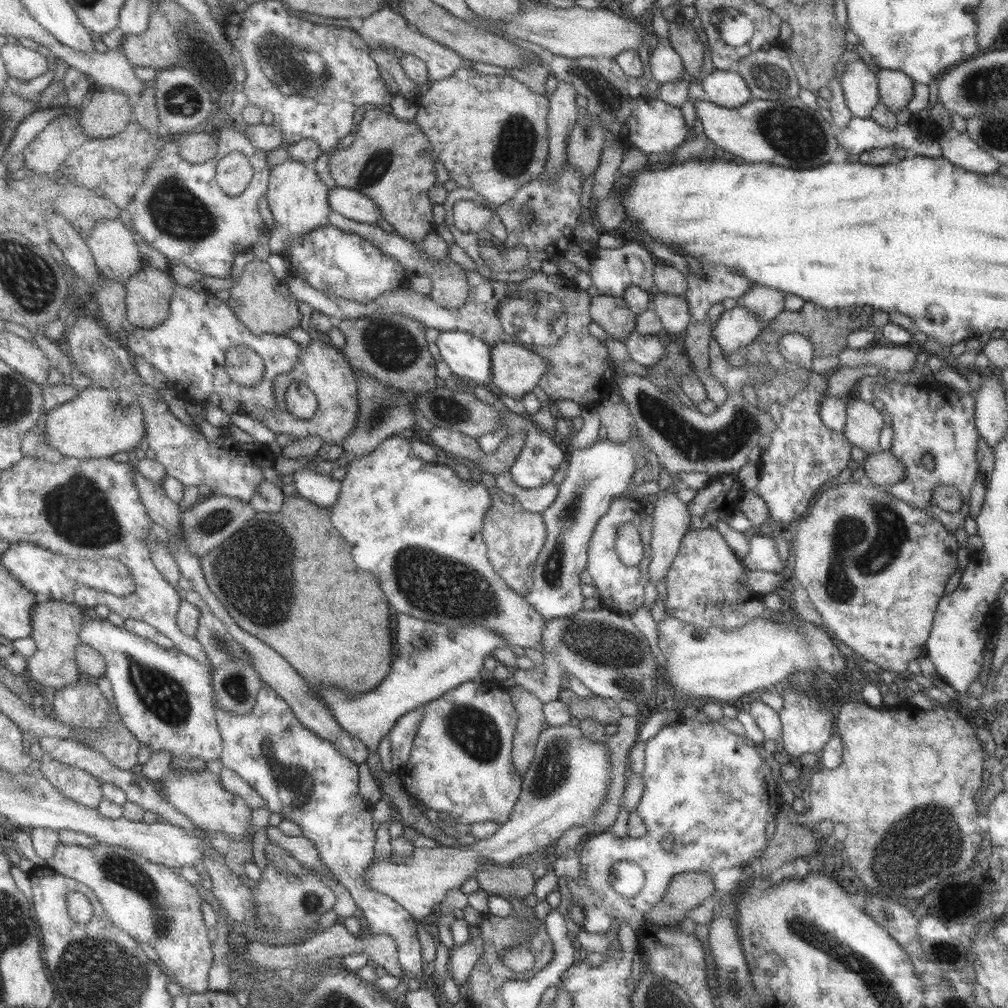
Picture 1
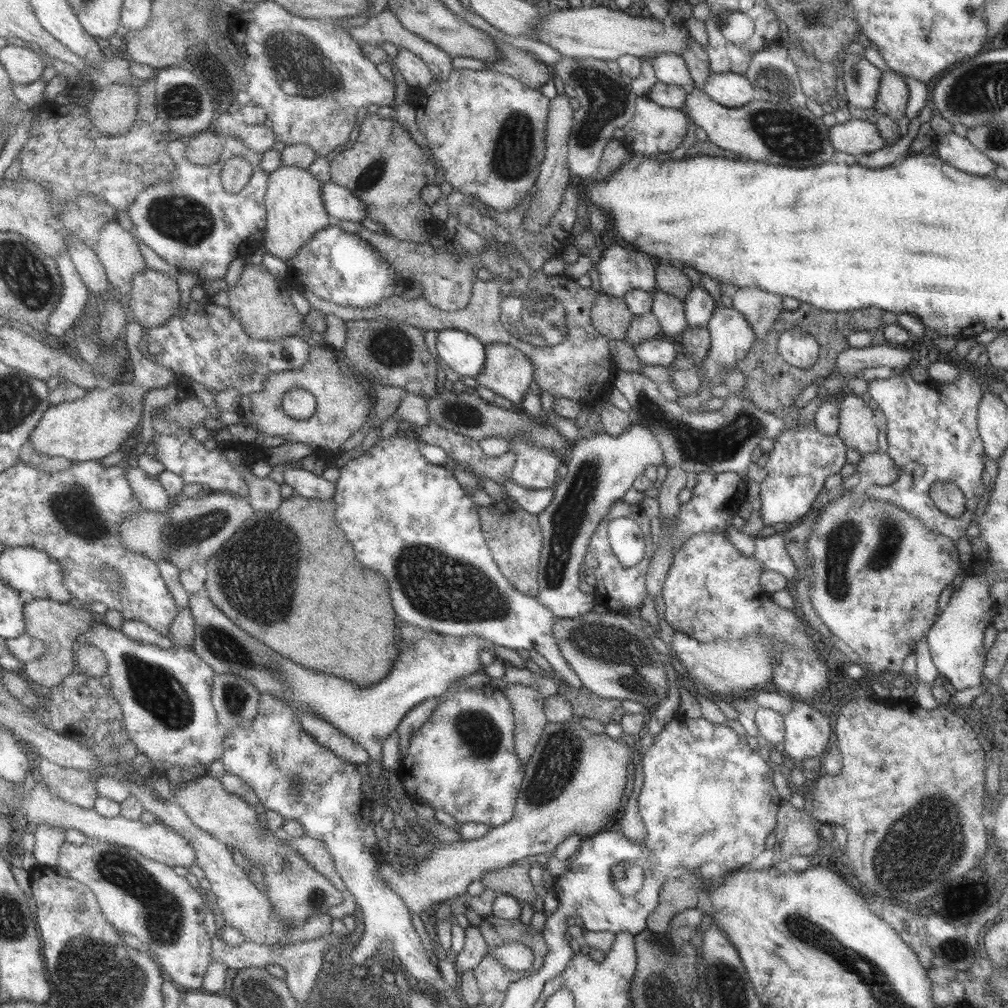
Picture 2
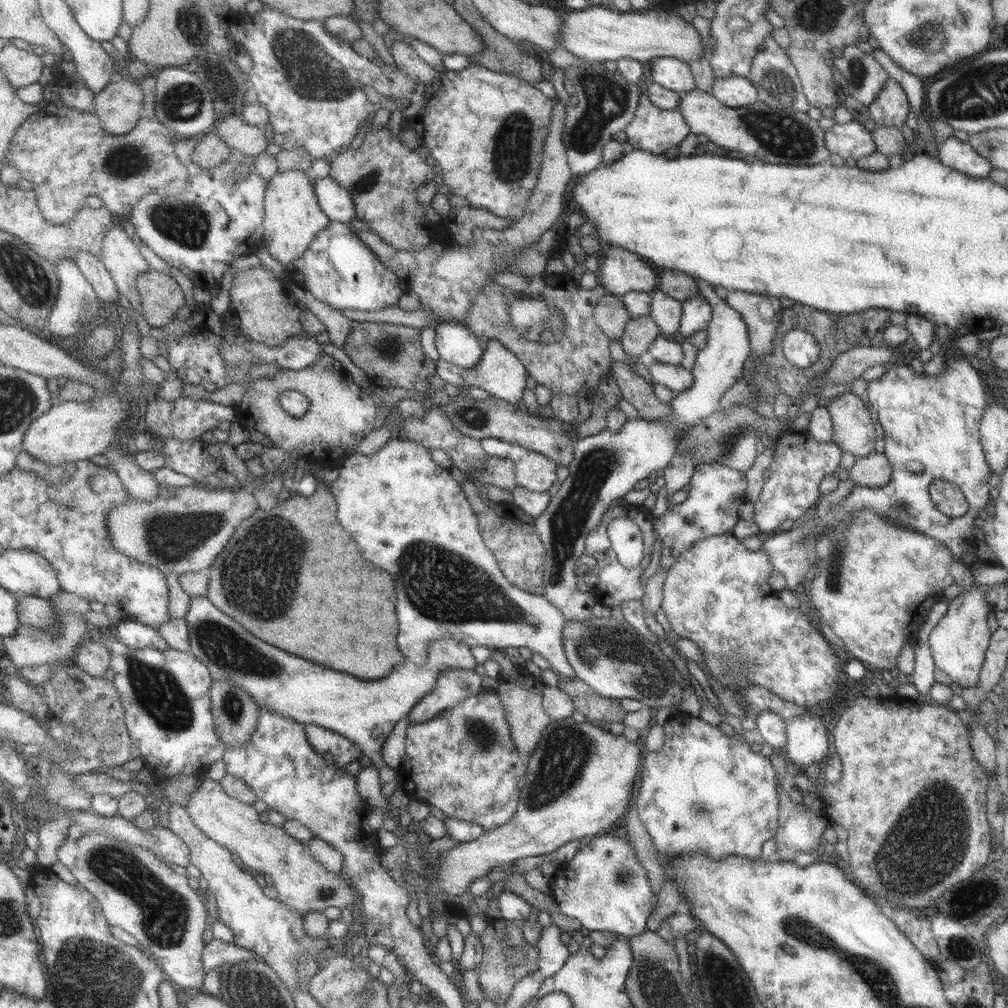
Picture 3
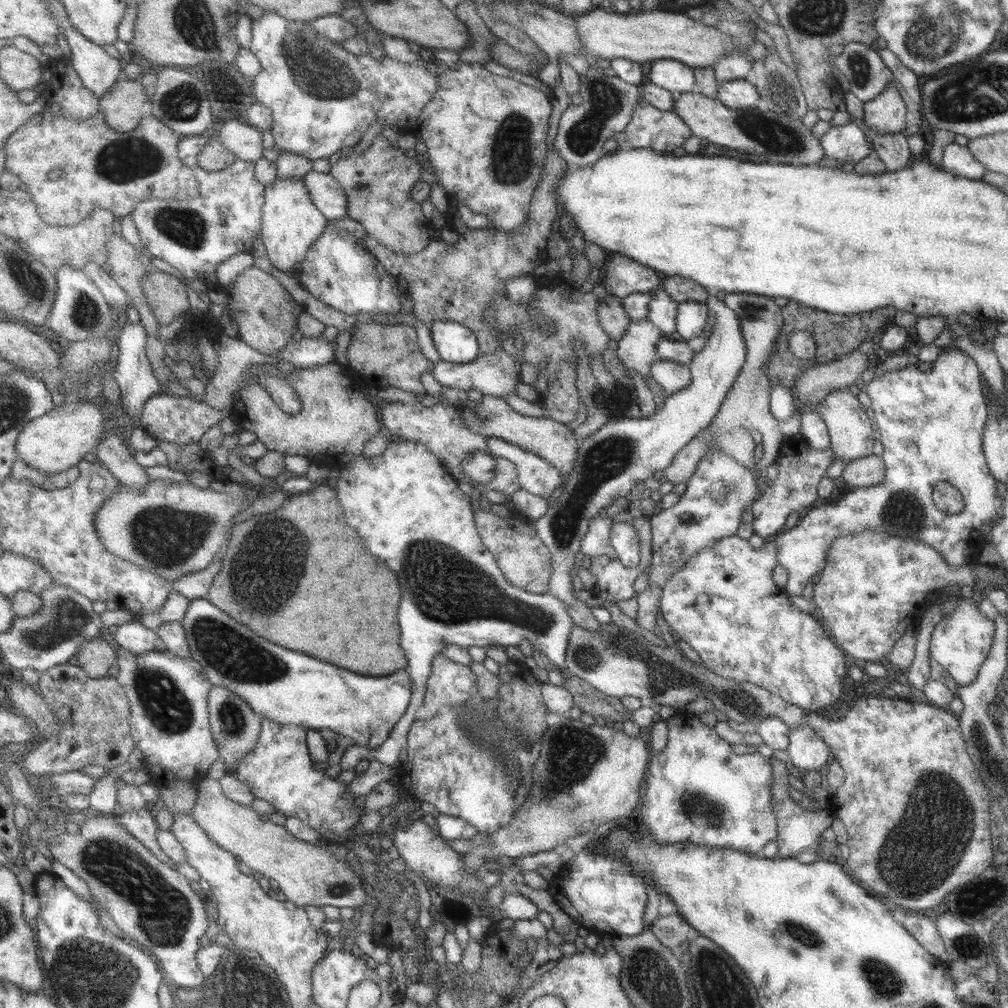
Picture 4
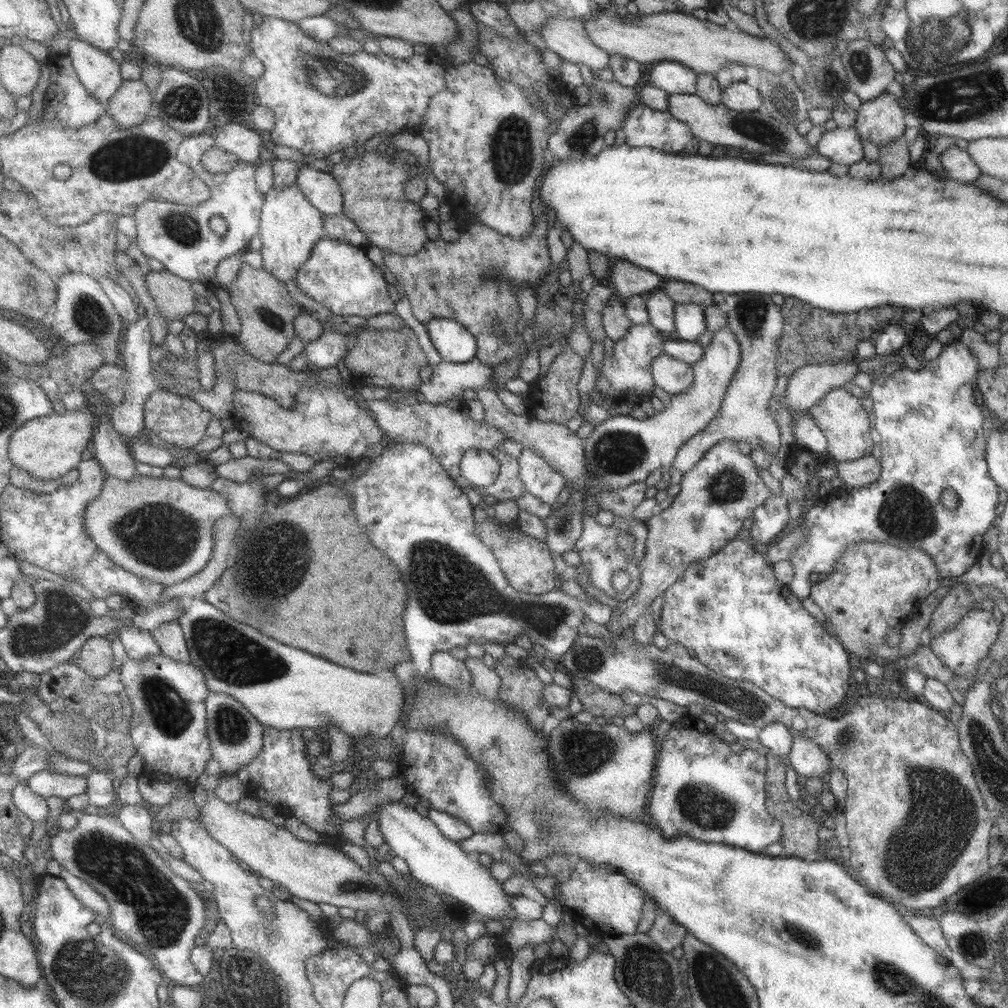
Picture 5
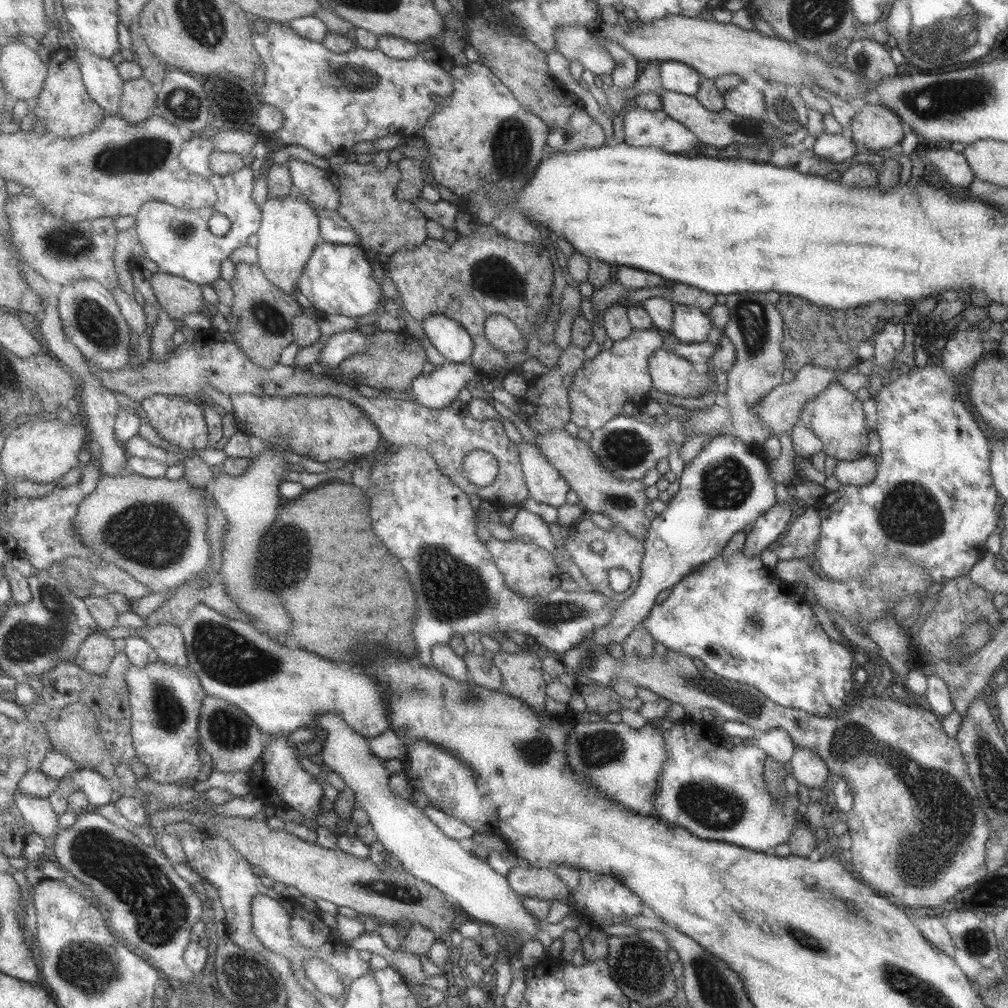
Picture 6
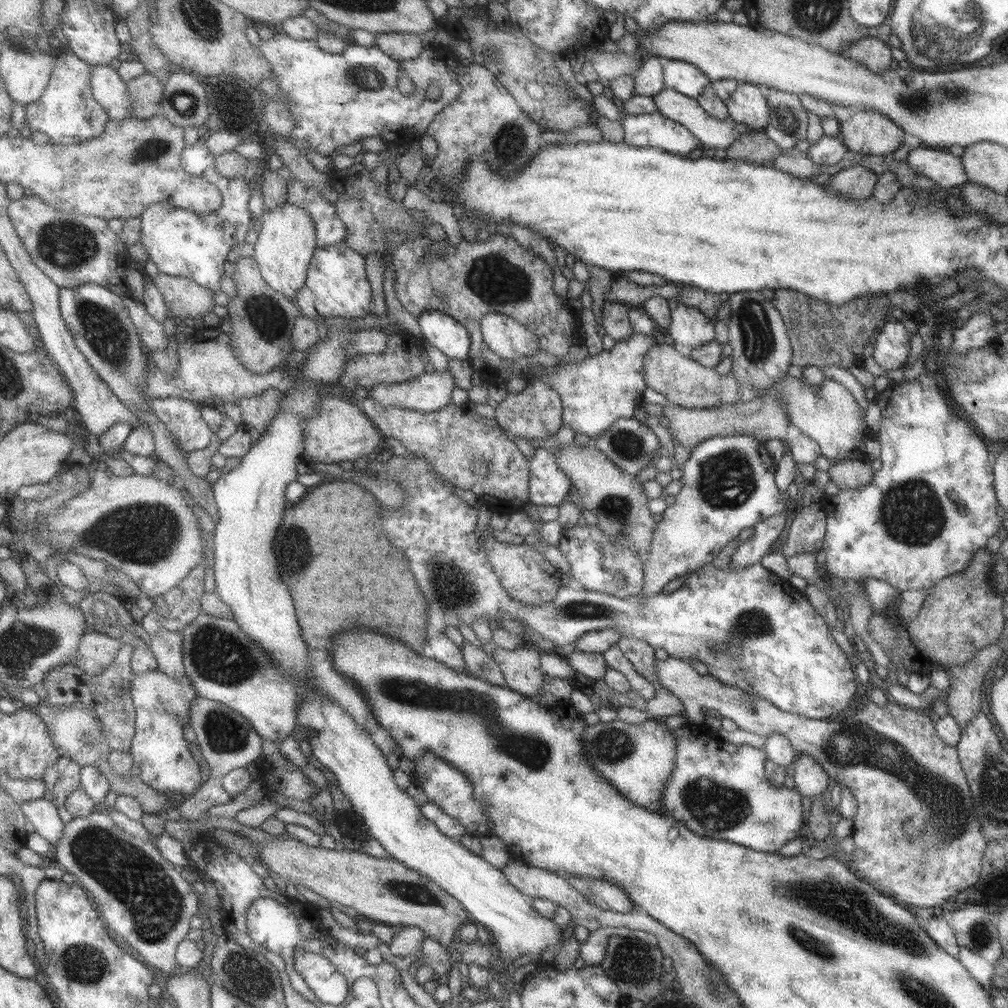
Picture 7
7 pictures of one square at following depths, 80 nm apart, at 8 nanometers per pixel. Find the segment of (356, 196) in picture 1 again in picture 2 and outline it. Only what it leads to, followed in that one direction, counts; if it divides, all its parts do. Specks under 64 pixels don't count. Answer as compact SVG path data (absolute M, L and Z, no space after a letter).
M335 182L324 184L324 198L329 215L339 220L362 223L369 216L365 203L357 199L349 188Z

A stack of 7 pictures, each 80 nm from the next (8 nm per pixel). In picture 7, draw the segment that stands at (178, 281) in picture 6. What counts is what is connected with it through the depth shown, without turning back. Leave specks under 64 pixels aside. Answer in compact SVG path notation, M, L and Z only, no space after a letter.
M160 272L154 281L170 308L171 316L178 321L189 317L212 320L212 310L215 306L213 290L205 288L192 278Z

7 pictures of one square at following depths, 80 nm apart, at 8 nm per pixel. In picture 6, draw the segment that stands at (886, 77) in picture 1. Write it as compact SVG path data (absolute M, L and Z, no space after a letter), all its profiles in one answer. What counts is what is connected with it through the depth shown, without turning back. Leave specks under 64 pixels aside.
M876 102L857 105L849 123L849 135L859 148L869 152L881 149L896 150L905 133L905 125L888 108Z

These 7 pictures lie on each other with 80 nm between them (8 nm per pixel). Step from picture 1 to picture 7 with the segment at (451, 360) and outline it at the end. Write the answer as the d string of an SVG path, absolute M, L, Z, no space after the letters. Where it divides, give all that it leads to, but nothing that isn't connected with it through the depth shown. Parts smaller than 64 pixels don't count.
M440 310L425 311L417 318L423 338L452 359L469 360L472 334L468 327Z

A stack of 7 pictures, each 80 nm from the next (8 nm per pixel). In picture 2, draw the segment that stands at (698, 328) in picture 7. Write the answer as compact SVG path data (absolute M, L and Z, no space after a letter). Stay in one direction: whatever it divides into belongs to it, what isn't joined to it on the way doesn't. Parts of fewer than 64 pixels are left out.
M691 284L691 290L682 302L684 303L686 327L705 328L715 304L707 291L703 287Z

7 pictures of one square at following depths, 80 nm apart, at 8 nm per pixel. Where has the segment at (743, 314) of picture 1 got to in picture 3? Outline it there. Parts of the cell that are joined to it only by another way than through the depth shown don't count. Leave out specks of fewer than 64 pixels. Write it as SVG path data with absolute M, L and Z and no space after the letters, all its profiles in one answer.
M694 278L699 294L707 301L712 312L706 328L705 346L697 352L690 373L693 375L693 382L688 389L674 393L674 397L668 402L671 412L664 419L636 419L625 421L617 432L611 432L605 427L599 434L593 434L577 440L576 457L569 466L569 475L561 484L556 495L551 500L549 508L536 518L536 529L540 534L548 553L545 557L545 596L553 601L566 616L567 620L587 622L592 617L592 606L596 603L595 595L589 590L581 591L577 588L577 582L583 576L583 570L588 567L586 561L586 542L589 533L600 524L600 518L607 510L614 505L618 499L633 489L633 485L643 480L656 470L664 469L678 448L677 437L683 435L683 431L695 426L700 420L704 420L710 414L720 410L719 398L729 390L729 387L743 376L745 361L750 356L750 346L747 338L746 324L741 315L729 307L710 286L703 280Z

